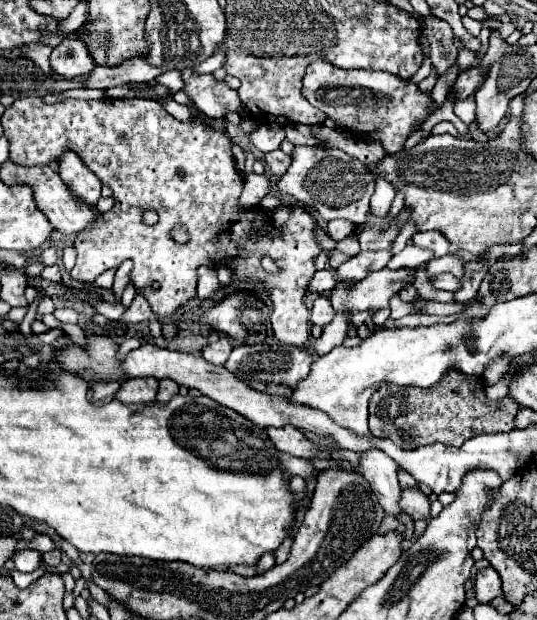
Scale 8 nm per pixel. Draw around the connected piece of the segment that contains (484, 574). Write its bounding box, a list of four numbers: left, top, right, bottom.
[475,566,503,604]

